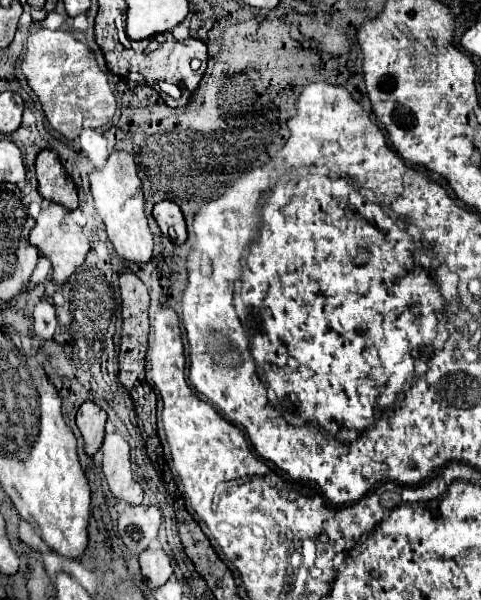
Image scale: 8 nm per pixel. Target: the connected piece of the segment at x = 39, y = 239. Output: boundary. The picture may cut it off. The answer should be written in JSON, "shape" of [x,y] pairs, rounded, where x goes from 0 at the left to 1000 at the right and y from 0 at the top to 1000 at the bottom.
{"shape":[[[102,337],[85,350],[85,357],[77,360],[77,370],[73,370],[73,377],[60,390],[60,403],[69,410],[77,410],[81,420],[106,433],[110,463],[114,463],[119,473],[131,473],[173,440],[173,433],[185,420],[185,390],[181,390],[181,383],[160,377],[148,367],[148,353],[131,340],[119,340],[119,337]]]}

